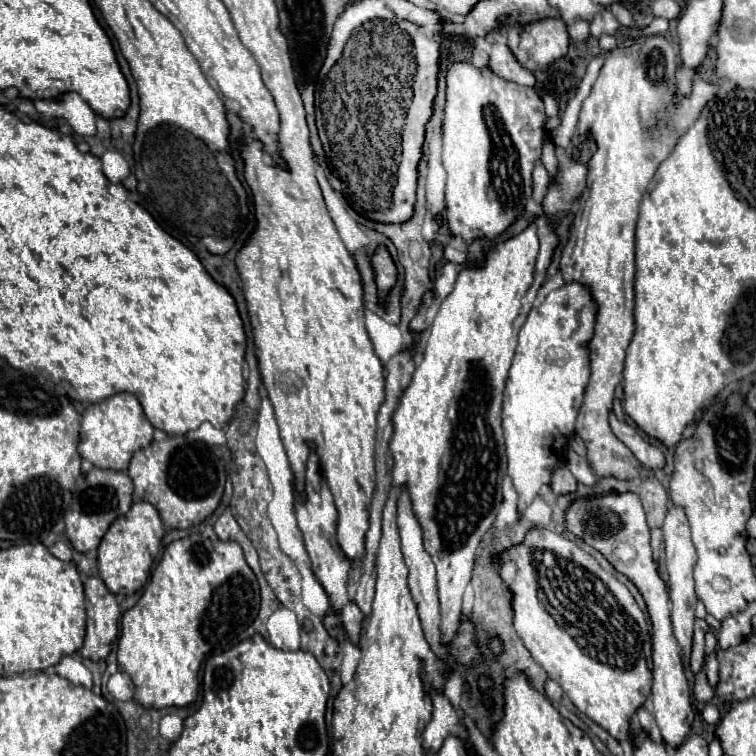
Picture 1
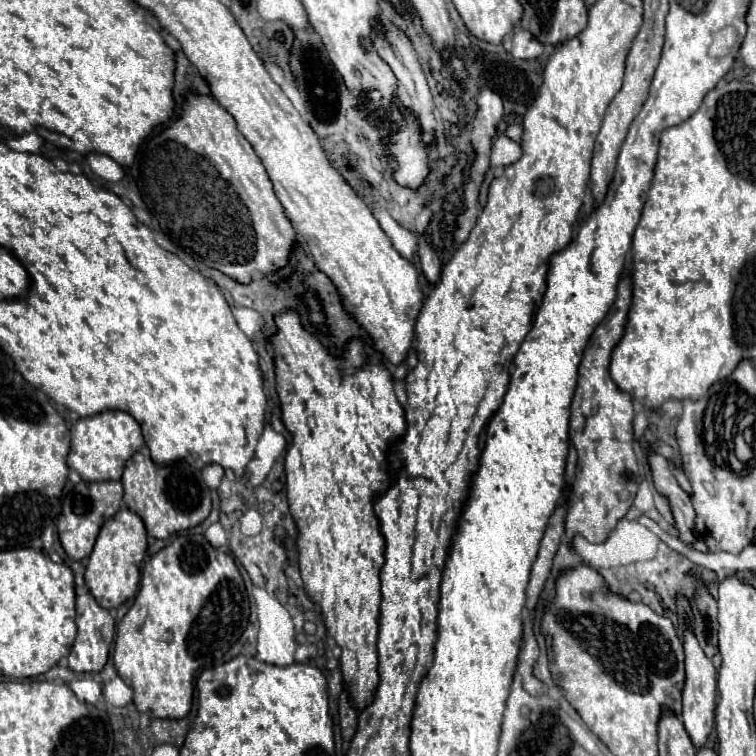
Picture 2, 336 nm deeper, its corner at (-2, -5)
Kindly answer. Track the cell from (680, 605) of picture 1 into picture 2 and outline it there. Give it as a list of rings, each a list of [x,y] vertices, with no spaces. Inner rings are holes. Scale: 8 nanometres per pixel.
[[[688,627],[684,631],[684,667],[686,667],[686,683],[682,689],[682,723],[690,733],[690,739],[696,747],[702,747],[714,727],[714,707],[716,707],[716,669],[712,659],[700,649],[694,631]]]

